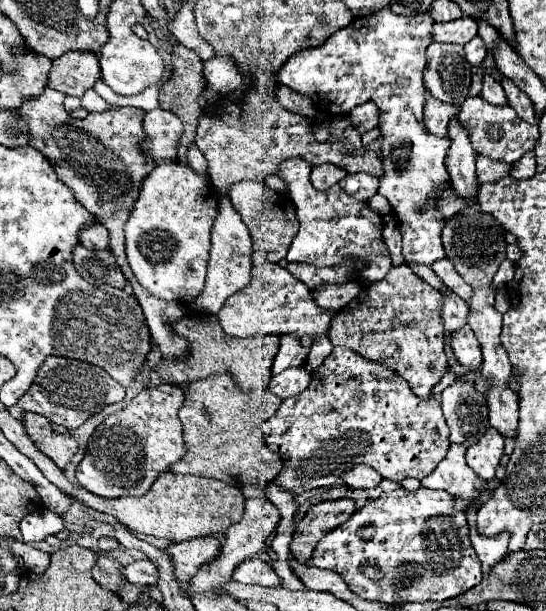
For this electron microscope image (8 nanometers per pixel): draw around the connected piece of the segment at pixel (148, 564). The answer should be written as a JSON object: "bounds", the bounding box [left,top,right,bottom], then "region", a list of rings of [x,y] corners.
{"bounds":[122,559,158,587],"region":[[[150,559],[130,563],[130,565],[126,565],[126,569],[122,573],[130,583],[138,583],[138,585],[146,585],[146,587],[152,587],[158,583],[158,569]]]}

